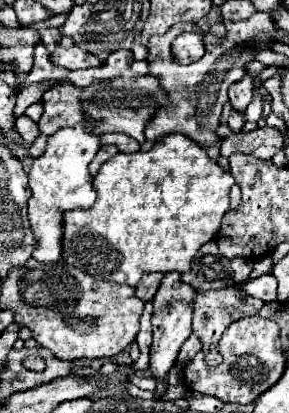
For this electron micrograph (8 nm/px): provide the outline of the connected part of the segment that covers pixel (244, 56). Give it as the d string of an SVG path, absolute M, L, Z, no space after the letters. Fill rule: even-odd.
M178 24L178 26L170 28L166 34L150 38L150 42L146 44L146 48L148 48L146 62L150 64L148 74L160 80L160 86L166 92L168 102L162 108L158 108L158 112L150 118L150 122L144 130L146 138L158 140L160 136L164 136L168 132L182 132L182 134L190 136L194 142L198 142L200 146L214 146L218 142L218 136L214 132L220 126L222 104L226 102L230 84L236 82L238 78L246 76L244 64L254 60L254 52L258 50L258 46L268 48L270 44L272 42L268 42L268 40L264 40L264 42L236 42L234 38L220 40L208 32L202 32L196 24ZM186 30L198 32L204 36L206 54L190 66L178 66L170 58L170 42L180 32L186 32Z

